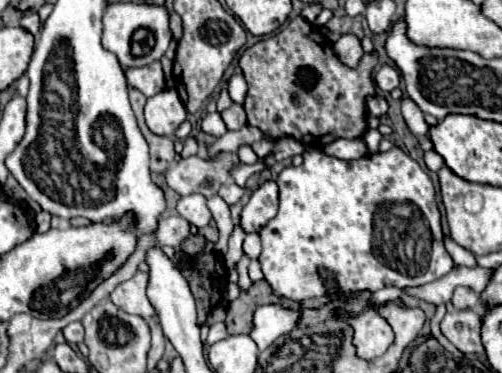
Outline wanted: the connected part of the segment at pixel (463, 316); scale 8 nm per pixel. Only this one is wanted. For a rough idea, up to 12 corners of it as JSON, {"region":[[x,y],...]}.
{"region":[[473,310],[445,314],[441,332],[463,354],[485,354]]}

